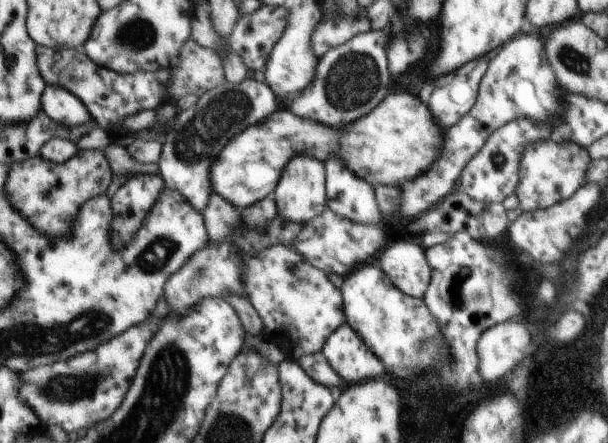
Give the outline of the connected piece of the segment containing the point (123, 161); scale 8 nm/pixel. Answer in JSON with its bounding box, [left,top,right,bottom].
[105,143,159,177]

